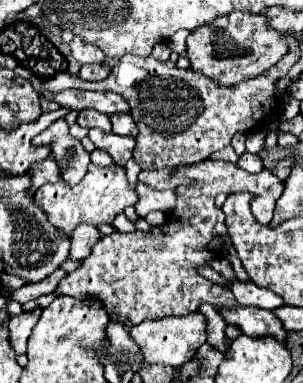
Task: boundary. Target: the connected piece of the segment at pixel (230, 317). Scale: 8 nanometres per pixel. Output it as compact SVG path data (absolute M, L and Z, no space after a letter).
M234 306L232 310L224 310L222 318L226 324L236 324L246 336L274 336L278 342L286 342L286 330L274 312L262 310L256 306Z

